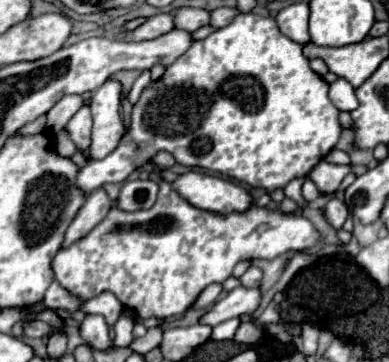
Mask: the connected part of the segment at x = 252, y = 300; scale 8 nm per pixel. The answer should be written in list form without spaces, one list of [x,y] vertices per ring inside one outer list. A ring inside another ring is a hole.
[[[236,287],[230,293],[226,293],[224,299],[216,301],[214,307],[200,319],[200,323],[206,325],[218,325],[226,319],[232,317],[242,317],[242,315],[252,315],[262,301],[262,289],[260,287]]]

